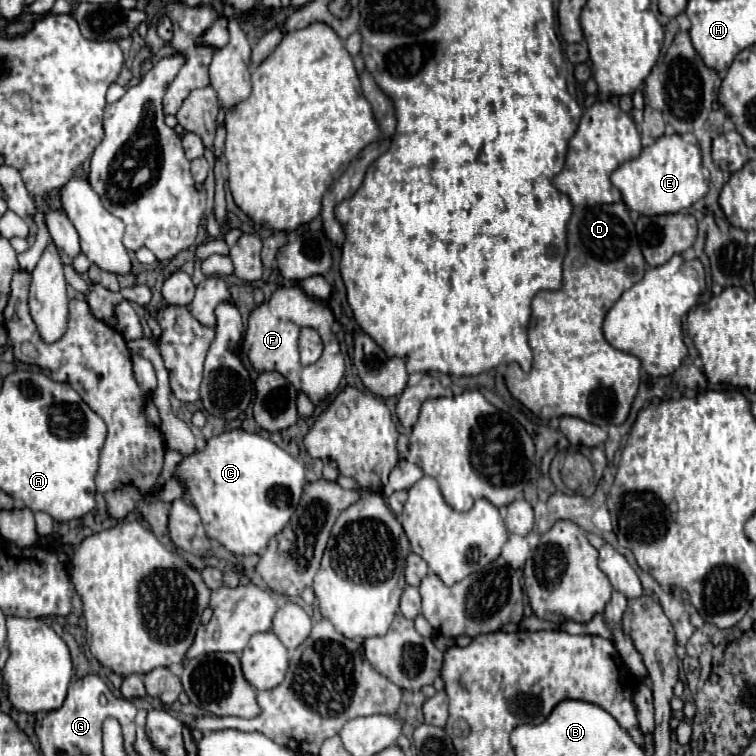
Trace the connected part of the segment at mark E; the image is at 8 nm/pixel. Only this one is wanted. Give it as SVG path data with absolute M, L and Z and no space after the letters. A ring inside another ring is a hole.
M680 134L656 138L656 142L644 148L638 158L618 166L610 180L622 192L624 204L644 216L674 214L686 210L708 192L708 182L702 176L700 150L696 144L684 142Z

